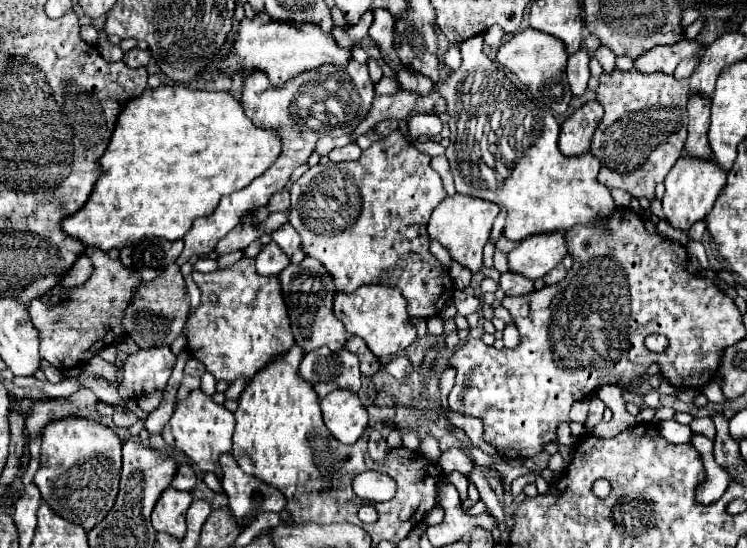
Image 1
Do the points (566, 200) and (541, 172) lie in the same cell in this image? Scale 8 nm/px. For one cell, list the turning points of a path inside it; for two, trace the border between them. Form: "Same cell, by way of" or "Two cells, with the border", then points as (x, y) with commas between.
Same cell, by way of (543, 193)

